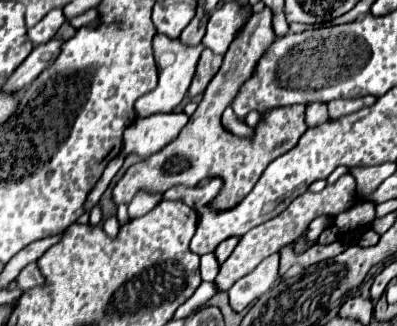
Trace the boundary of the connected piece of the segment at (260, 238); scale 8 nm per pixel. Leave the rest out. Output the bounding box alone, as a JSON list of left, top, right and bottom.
[214,173,356,292]

